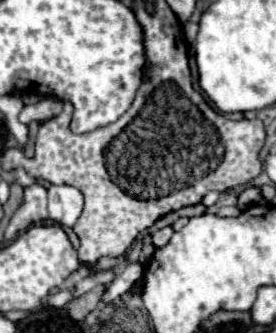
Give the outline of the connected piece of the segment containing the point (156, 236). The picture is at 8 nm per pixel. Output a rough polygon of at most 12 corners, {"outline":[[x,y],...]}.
{"outline":[[171,226],[153,232],[151,242],[155,248],[163,248],[169,242]]}

